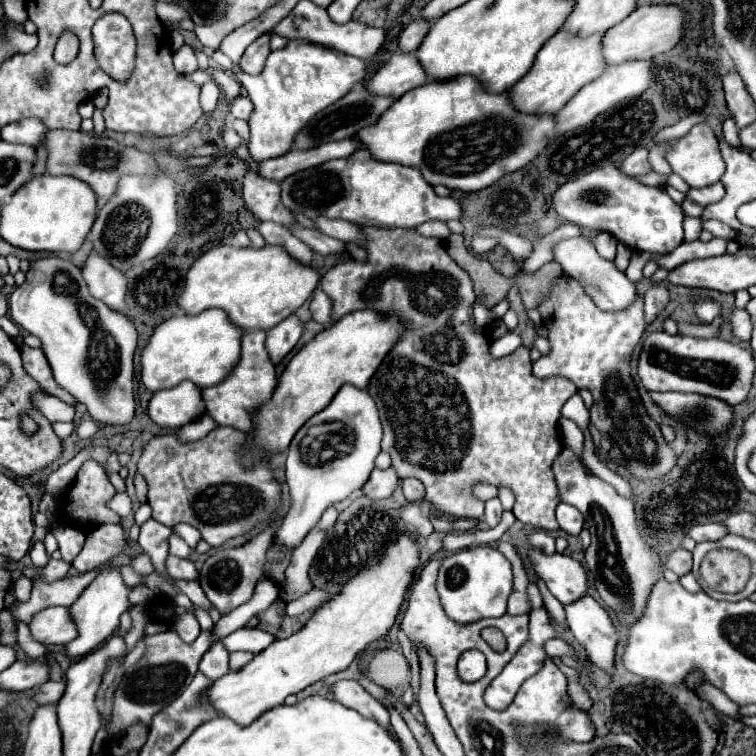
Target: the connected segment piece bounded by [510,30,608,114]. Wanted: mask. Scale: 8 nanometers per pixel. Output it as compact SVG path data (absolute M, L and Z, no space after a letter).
M558 32L552 36L542 50L538 52L534 66L530 72L514 84L510 90L512 102L516 110L526 112L526 114L556 114L564 104L588 82L596 80L608 64L604 64L602 56L602 38L604 34L592 34L592 36L570 36L570 32Z

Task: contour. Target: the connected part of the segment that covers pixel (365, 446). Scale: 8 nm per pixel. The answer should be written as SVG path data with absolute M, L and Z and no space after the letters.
M344 384L338 394L334 396L334 400L318 414L314 414L294 436L290 448L288 448L288 460L286 460L286 482L290 488L290 498L292 498L292 506L288 510L288 514L282 518L282 524L278 526L276 534L274 534L274 542L270 544L268 552L266 552L266 564L278 564L280 560L284 560L288 550L294 550L304 536L318 524L322 512L348 498L354 490L362 488L370 476L370 472L374 470L374 458L380 454L380 440L382 440L382 424L380 424L380 416L378 416L378 408L372 400L372 396L366 390L360 390L356 386Z

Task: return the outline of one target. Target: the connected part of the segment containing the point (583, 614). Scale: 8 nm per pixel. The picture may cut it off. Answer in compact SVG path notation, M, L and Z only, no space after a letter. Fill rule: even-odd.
M588 594L580 596L580 600L574 600L572 604L566 604L564 610L568 628L586 648L590 660L604 672L612 674L618 632L608 612Z

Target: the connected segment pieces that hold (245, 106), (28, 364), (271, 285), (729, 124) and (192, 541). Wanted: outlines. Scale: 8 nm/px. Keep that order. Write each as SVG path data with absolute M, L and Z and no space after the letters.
M240 96L234 104L232 104L232 116L234 118L242 118L248 122L248 116L252 114L252 102L248 100L248 96Z
M22 348L22 360L24 360L24 370L52 396L60 398L62 402L76 406L78 402L74 400L72 394L64 392L64 388L60 388L52 376L52 368L48 368L48 360L44 356L44 352L40 348Z
M218 246L202 254L186 274L186 286L178 298L186 314L198 314L208 308L222 308L230 320L244 330L270 330L294 314L314 292L320 272L310 264L298 264L280 246L234 248Z
M732 118L724 120L724 138L726 138L726 142L728 142L732 148L742 148L740 136L738 136L738 128L736 128L736 122L734 122Z
M178 524L178 526L174 526L174 532L178 532L188 542L190 548L196 548L196 544L202 540L200 532L196 528L192 528L190 524Z

